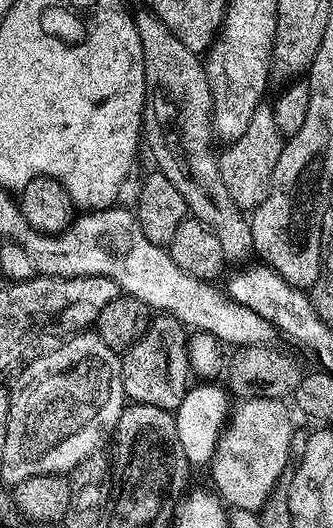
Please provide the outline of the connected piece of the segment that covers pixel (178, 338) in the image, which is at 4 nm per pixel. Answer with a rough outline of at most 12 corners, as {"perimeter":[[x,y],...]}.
{"perimeter":[[152,316],[122,354],[124,398],[179,409],[187,326]]}

